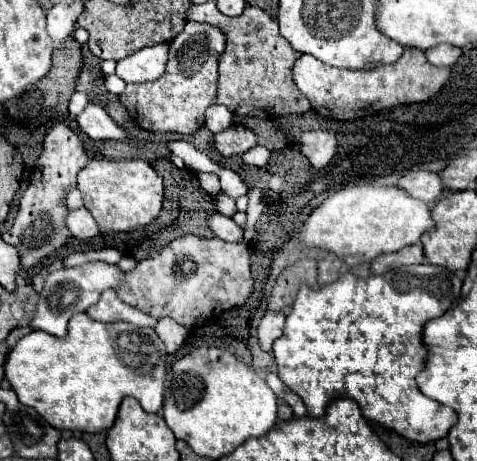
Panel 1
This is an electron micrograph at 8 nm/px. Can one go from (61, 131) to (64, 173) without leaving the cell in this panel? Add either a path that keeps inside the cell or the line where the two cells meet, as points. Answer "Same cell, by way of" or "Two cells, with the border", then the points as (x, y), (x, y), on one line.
Same cell, by way of (63, 152)

